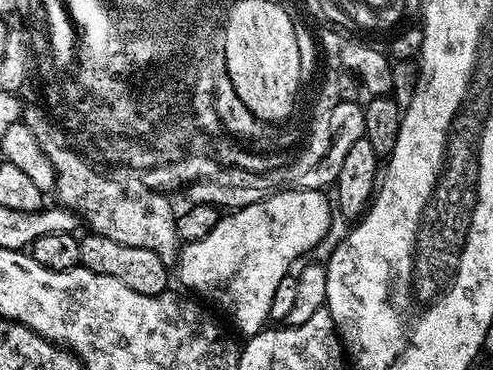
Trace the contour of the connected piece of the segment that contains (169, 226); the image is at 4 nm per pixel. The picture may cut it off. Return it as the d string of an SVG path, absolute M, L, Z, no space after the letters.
M101 182L93 191L93 201L89 201L95 203L95 209L91 209L91 205L77 205L81 209L80 218L91 219L88 230L94 235L111 237L111 241L119 241L119 245L136 245L139 249L151 249L151 253L159 253L164 263L176 264L179 258L179 240L175 207L167 207L164 199L158 199L148 193L142 193L139 199L125 200L118 194L119 190L113 187L112 182Z

